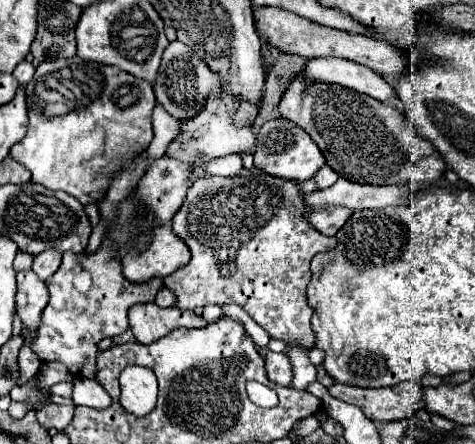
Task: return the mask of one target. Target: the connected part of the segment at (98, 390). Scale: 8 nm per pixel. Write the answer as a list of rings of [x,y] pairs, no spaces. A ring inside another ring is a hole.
[[[74,377],[72,383],[74,383],[74,391],[72,391],[74,405],[86,405],[86,407],[94,407],[94,409],[106,409],[112,403],[108,393],[94,379]]]

